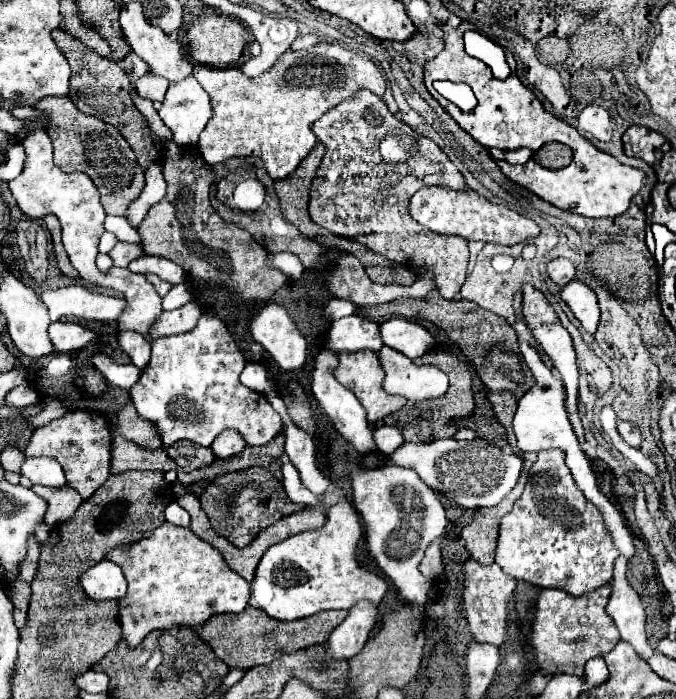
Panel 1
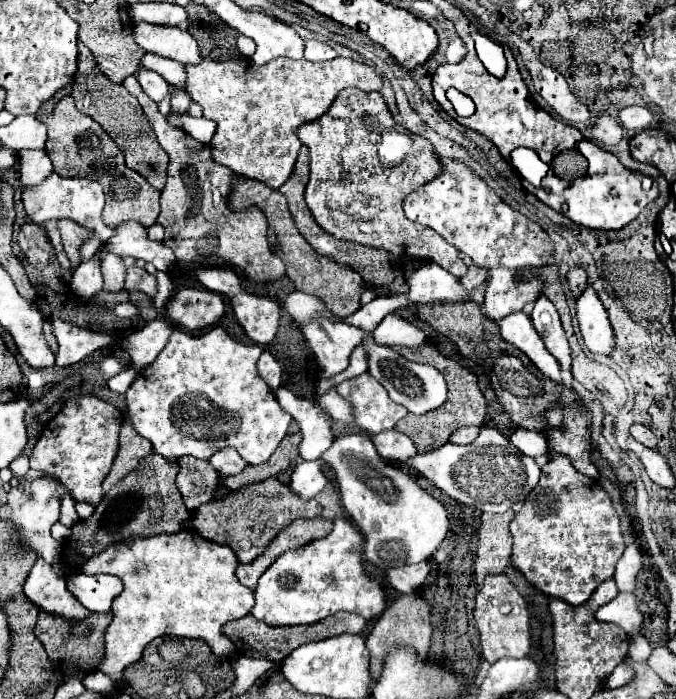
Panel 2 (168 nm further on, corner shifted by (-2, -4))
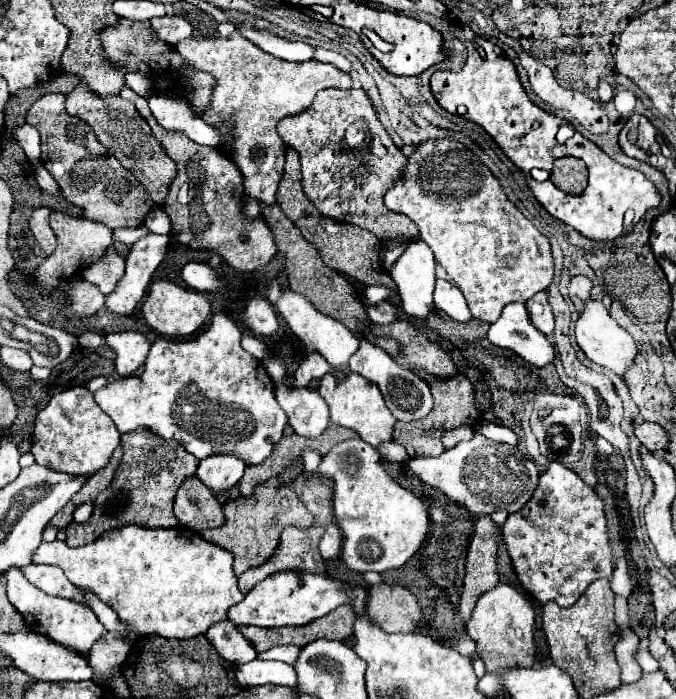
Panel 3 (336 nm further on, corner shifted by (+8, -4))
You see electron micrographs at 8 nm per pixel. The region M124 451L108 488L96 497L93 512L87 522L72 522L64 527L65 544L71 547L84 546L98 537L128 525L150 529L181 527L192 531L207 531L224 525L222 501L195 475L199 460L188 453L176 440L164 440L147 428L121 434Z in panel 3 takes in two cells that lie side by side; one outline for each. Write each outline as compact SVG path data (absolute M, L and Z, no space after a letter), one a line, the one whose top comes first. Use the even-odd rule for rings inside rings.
M138 427L121 434L121 445L124 451L122 460L110 486L94 500L90 519L82 523L73 521L63 528L66 545L84 546L94 542L104 532L132 524L150 529L177 528L180 525L173 511L175 496L180 483L195 475L199 460L176 440L164 440L147 428Z
M196 475L180 483L173 511L181 527L192 531L207 531L224 525L225 517L221 508L222 501L216 497L206 484Z

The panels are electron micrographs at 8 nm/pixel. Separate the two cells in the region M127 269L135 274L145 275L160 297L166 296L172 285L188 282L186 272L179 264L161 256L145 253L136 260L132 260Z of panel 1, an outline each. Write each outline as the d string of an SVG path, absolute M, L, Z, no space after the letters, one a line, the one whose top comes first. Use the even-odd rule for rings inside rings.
M145 253L132 260L127 269L139 275L156 275L163 282L169 282L171 285L188 282L186 272L179 264L161 256Z
M146 274L145 277L154 285L160 297L164 297L170 292L172 285L169 282L163 282L163 280L160 280L156 275Z

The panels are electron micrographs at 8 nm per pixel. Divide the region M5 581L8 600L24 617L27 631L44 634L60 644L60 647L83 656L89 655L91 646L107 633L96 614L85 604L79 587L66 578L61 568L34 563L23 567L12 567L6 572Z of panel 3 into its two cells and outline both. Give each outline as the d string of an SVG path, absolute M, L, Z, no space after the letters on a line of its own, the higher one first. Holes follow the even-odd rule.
M34 563L21 567L21 572L30 583L52 596L68 598L85 603L79 587L72 584L64 571L57 566L36 565Z
M12 567L6 572L8 600L16 607L16 611L24 617L27 631L44 634L52 641L60 644L68 651L77 652L83 656L89 655L91 646L107 633L96 614L85 603L49 595L29 582L21 572L21 567Z

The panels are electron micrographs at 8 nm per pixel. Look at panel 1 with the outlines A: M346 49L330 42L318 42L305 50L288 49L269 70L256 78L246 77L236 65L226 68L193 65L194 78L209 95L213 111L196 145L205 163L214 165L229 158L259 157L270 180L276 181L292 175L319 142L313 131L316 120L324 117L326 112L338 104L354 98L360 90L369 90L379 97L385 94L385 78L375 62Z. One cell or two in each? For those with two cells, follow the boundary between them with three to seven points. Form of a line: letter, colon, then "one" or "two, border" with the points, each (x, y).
A: one

